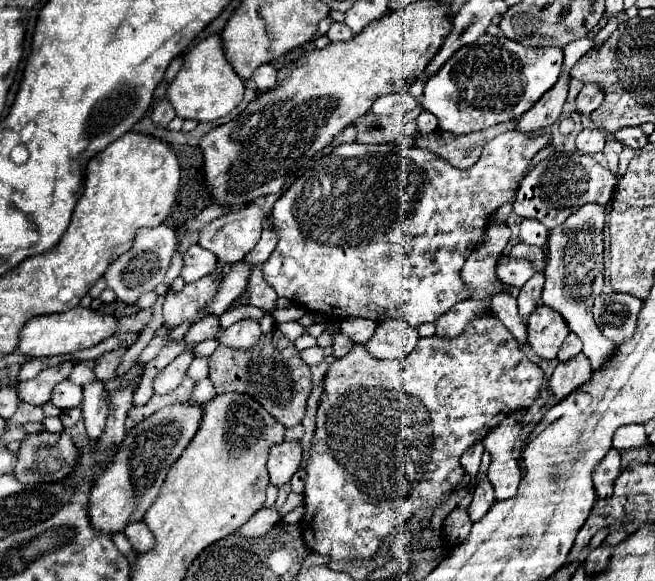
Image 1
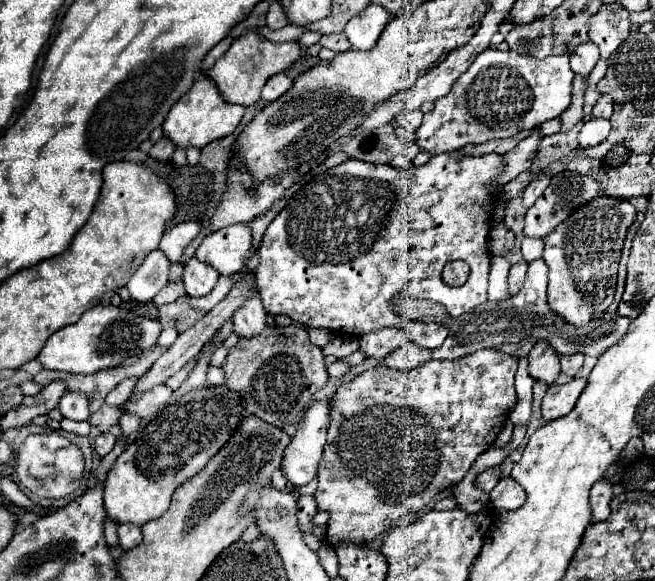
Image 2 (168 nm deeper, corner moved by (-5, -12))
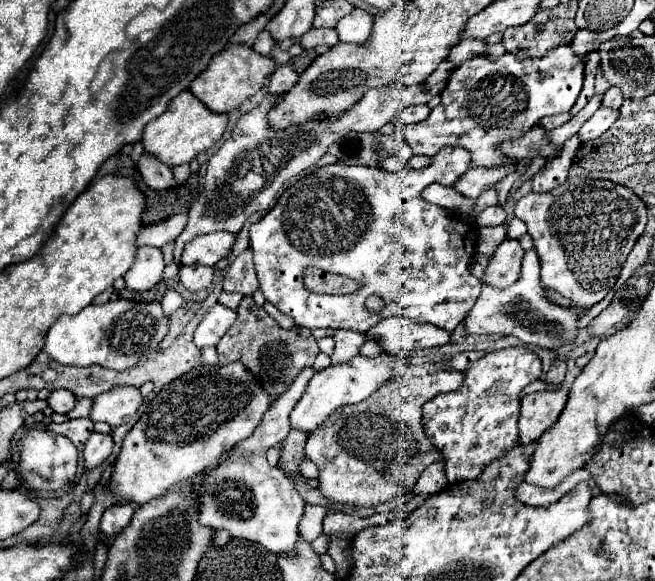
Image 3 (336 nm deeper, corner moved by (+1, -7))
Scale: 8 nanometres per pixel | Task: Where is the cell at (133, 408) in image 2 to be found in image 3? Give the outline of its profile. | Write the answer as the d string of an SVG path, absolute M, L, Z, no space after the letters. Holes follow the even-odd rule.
M116 387L108 393L96 395L92 401L94 403L90 409L90 419L94 423L104 421L114 429L130 421L130 417L142 405L142 395L136 387Z

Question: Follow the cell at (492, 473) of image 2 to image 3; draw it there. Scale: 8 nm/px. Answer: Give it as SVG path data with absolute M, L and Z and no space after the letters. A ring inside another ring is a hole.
M526 347L492 351L464 371L464 385L458 391L436 395L422 407L424 431L440 451L448 483L476 479L482 469L502 453L518 445L520 393L542 375L540 357Z

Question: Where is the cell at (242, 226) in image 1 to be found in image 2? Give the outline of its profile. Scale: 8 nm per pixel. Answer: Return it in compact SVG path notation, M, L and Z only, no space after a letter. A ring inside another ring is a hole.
M232 224L222 232L212 232L198 246L196 258L208 262L222 276L236 276L244 270L252 248L252 230L248 224Z

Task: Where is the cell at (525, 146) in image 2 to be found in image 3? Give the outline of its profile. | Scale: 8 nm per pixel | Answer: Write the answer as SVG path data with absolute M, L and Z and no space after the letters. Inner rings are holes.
M500 165L494 169L486 169L486 167L470 167L460 179L458 183L454 183L452 187L470 199L476 199L480 193L488 191L494 187L494 183L498 183L502 177L506 177L508 173L512 173L514 167L512 165Z

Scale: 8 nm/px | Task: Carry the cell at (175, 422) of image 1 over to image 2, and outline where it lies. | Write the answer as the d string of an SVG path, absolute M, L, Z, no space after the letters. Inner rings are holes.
M226 386L192 390L176 404L158 412L138 438L126 446L108 472L104 488L104 508L108 518L116 524L144 526L162 516L170 506L172 492L186 476L192 478L206 466L206 462L226 444L242 416L244 408L240 398L226 390Z

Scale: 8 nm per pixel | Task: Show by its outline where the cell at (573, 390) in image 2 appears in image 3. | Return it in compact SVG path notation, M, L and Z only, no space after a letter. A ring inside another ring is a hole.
M566 389L530 393L522 399L520 419L518 419L518 443L536 443L544 431L548 431L560 417L568 399Z

